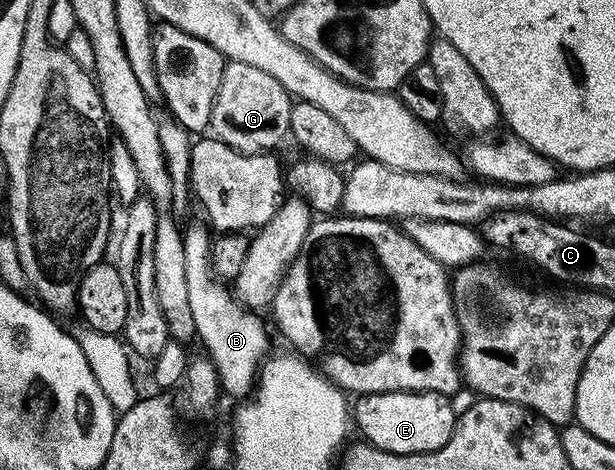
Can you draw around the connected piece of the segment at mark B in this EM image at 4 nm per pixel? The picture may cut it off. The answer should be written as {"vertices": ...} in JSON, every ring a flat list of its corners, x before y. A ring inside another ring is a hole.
{"vertices":[[194,223,183,232,190,311,196,336,208,349,207,356,219,374,221,390,226,395,243,400,255,388,259,368,270,347,270,337,265,323,260,319,262,317,244,307,235,294,215,277,210,265,212,239,208,237,207,226,202,225]]}

